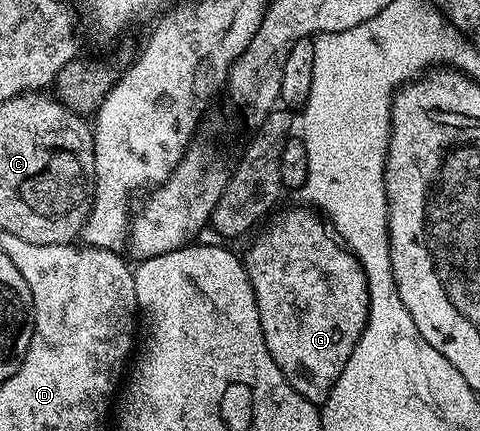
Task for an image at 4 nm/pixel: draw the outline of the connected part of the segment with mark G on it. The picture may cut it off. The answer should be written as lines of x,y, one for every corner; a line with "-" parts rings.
302,205
297,206
292,208
291,211
284,212
263,233
262,240
255,247
247,249
246,255
244,254
244,262
248,277
252,281
252,289
256,293
256,305
260,313
260,327
264,333
264,341
268,345
268,353
272,353
272,361
276,361
276,365
280,365
280,373
284,373
284,377
290,382
292,389
296,389
296,393
303,395
310,403
321,405
326,402
326,398
332,393
340,373
344,373
344,369
348,365
348,357
352,357
352,349
356,349
356,341
360,341
360,337
366,328
368,313
370,312
368,281
364,269
358,264
358,258
335,238
331,228
324,222
323,216
317,210
307,209

